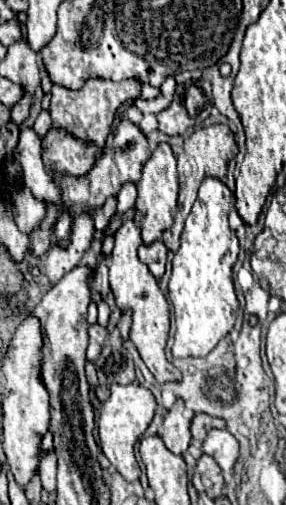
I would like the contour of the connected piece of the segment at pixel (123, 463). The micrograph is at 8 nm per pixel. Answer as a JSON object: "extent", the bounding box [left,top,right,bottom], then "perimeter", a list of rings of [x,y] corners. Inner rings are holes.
{"extent":[96,383,156,481],"perimeter":[[[140,383],[112,385],[110,399],[100,409],[100,415],[96,421],[100,431],[100,449],[126,481],[138,481],[140,477],[140,467],[134,457],[134,443],[142,437],[142,433],[152,423],[154,411],[156,411],[154,395],[150,393],[150,389],[142,387]]]}

